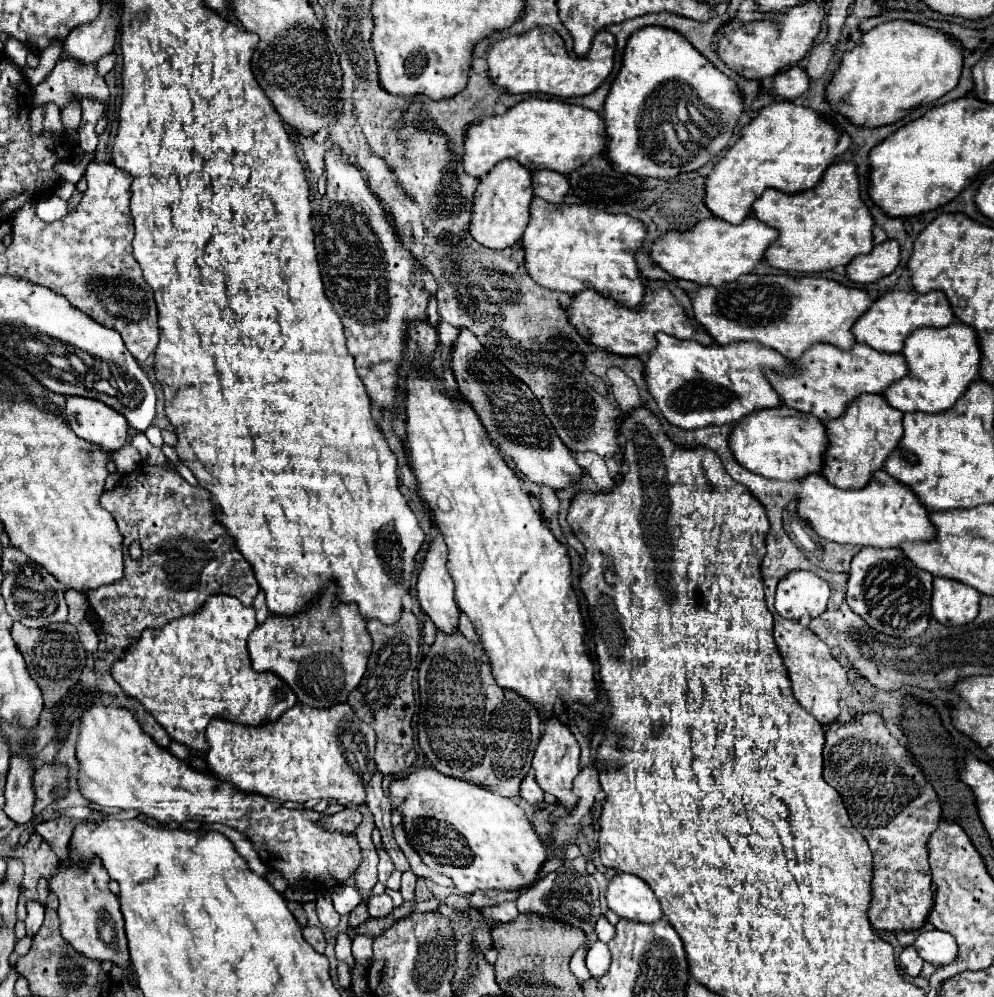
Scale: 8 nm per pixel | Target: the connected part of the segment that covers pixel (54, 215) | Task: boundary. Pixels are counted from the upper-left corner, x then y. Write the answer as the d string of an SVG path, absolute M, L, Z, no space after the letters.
M57 194L43 196L41 202L37 202L37 216L39 216L43 222L55 222L55 220L59 220L61 216L67 216L67 212L69 212L67 200L59 198Z

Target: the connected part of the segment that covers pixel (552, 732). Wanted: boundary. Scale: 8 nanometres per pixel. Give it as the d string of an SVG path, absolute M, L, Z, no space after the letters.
M551 716L543 722L543 734L539 738L535 756L533 756L533 770L535 770L535 780L541 786L543 792L553 794L561 806L573 808L577 798L571 792L573 778L579 774L579 744L571 730L557 718Z

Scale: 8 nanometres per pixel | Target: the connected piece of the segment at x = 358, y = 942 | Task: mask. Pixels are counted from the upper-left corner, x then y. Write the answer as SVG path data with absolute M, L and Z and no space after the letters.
M355 936L355 938L353 938L353 958L355 958L359 964L363 964L365 968L367 968L369 962L371 962L371 954L373 954L371 944L373 944L373 940L371 940L369 936Z

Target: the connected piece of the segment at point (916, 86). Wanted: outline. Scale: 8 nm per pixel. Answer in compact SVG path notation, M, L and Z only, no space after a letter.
M891 20L865 32L863 38L845 52L839 70L835 72L833 80L827 86L827 102L833 106L845 104L845 114L853 124L877 128L905 118L909 110L921 104L939 100L957 86L961 72L963 72L963 48L951 34L923 26L919 22Z

